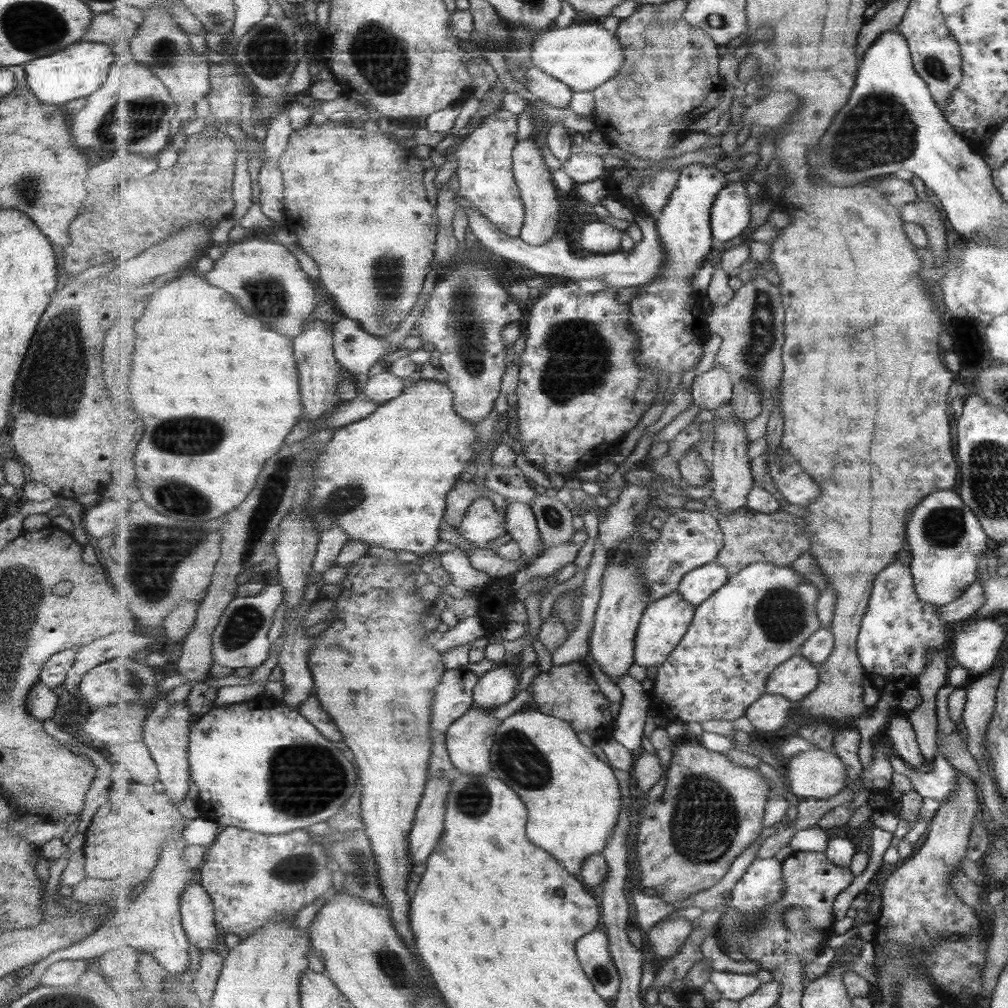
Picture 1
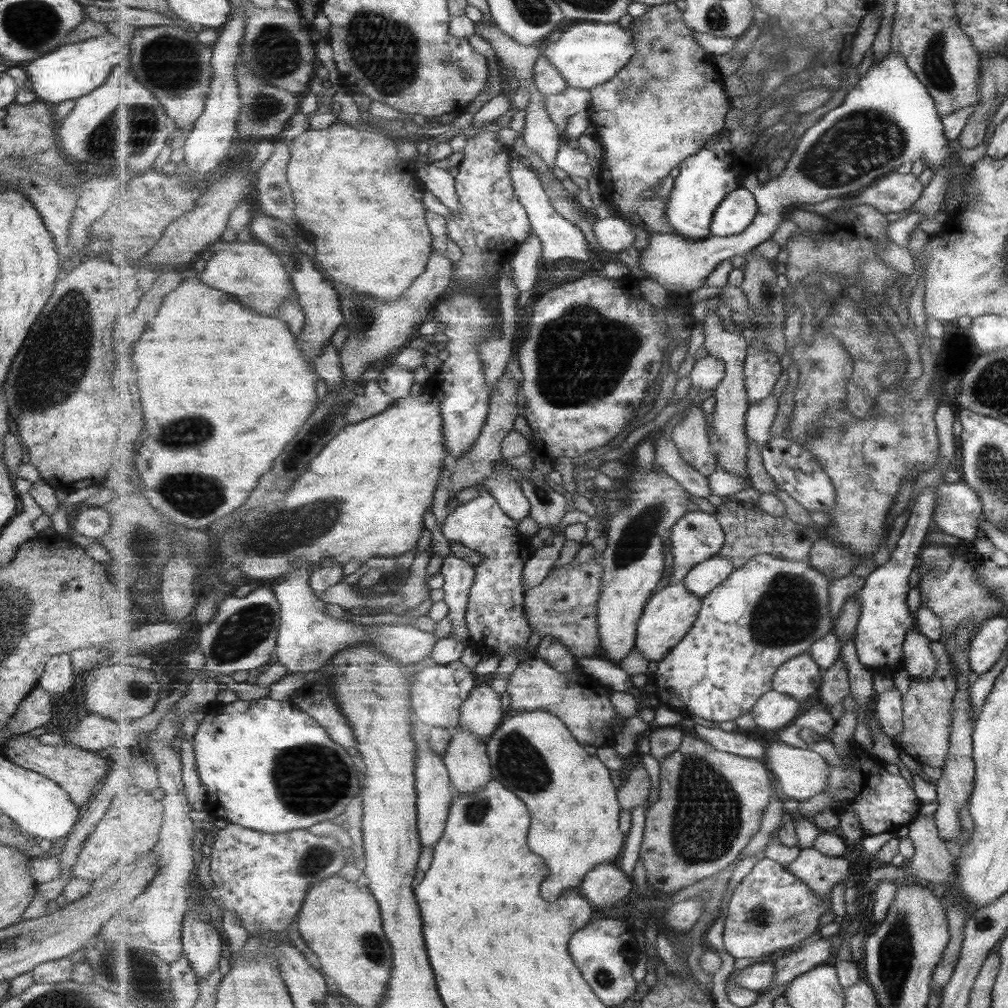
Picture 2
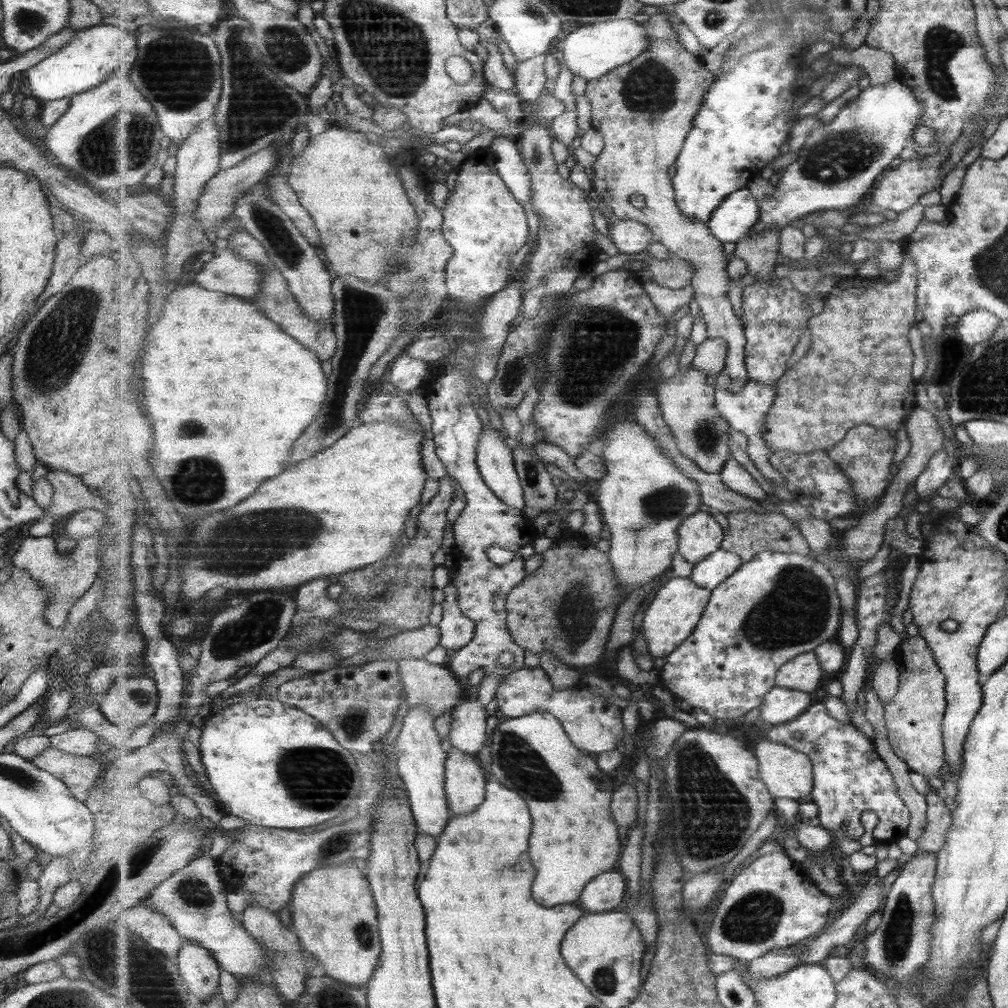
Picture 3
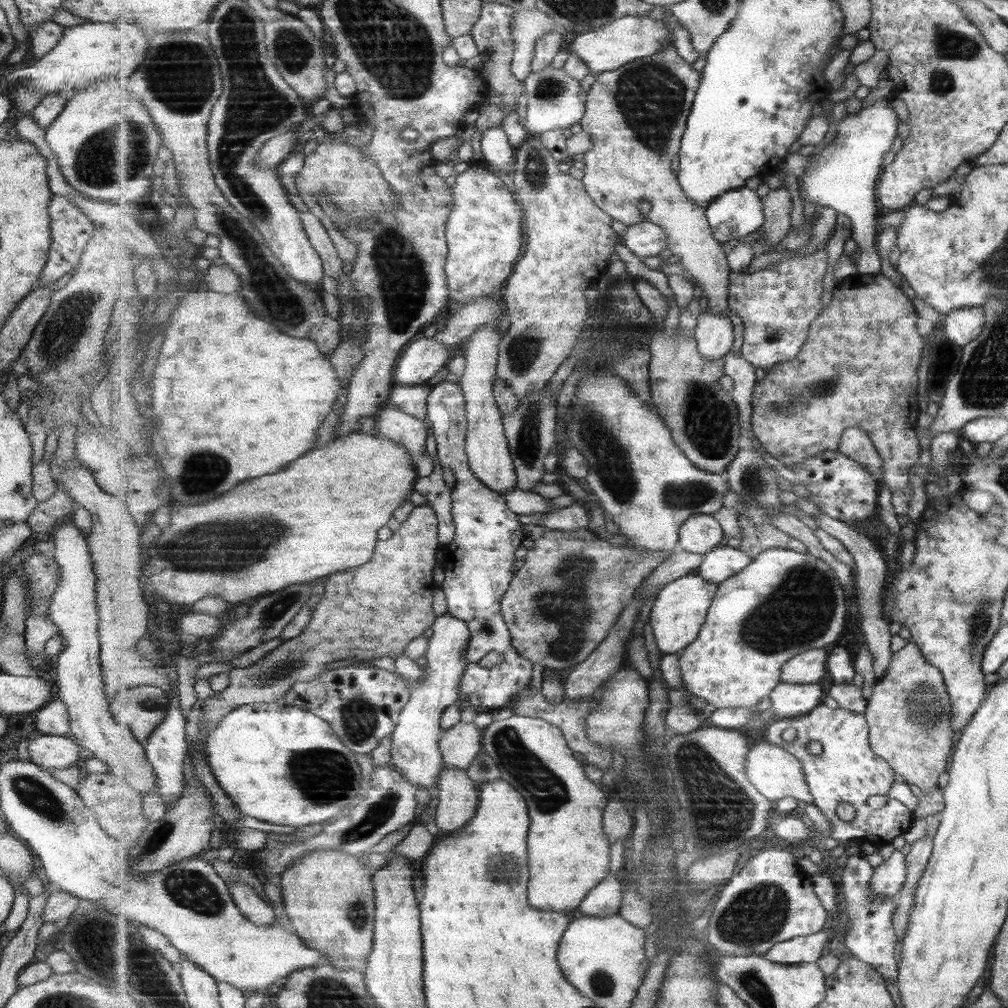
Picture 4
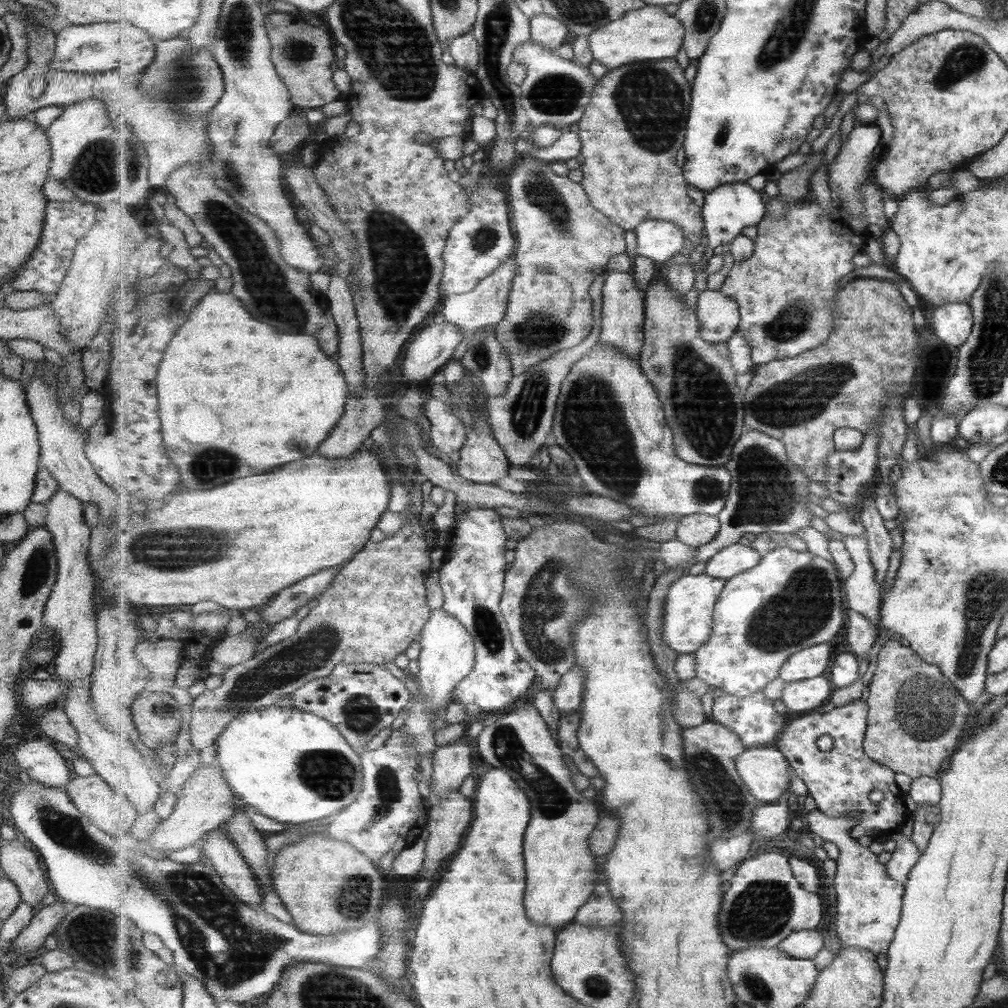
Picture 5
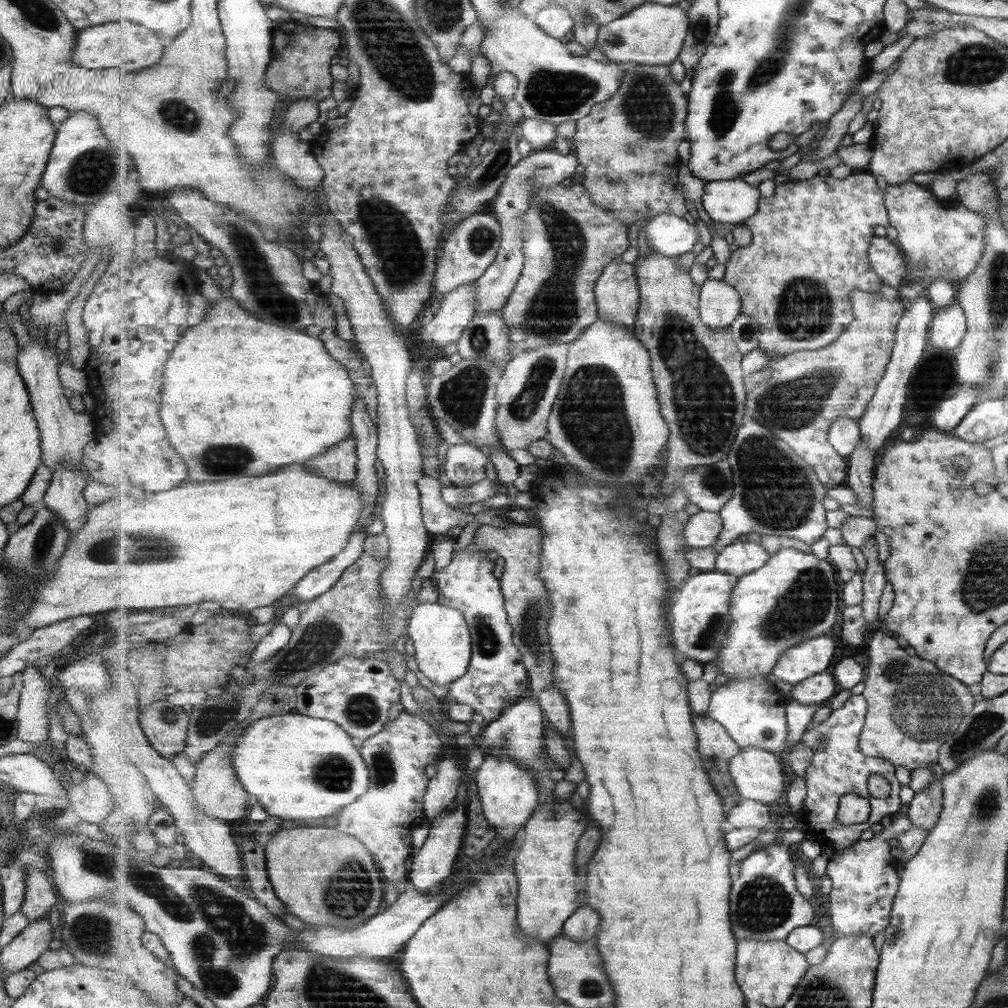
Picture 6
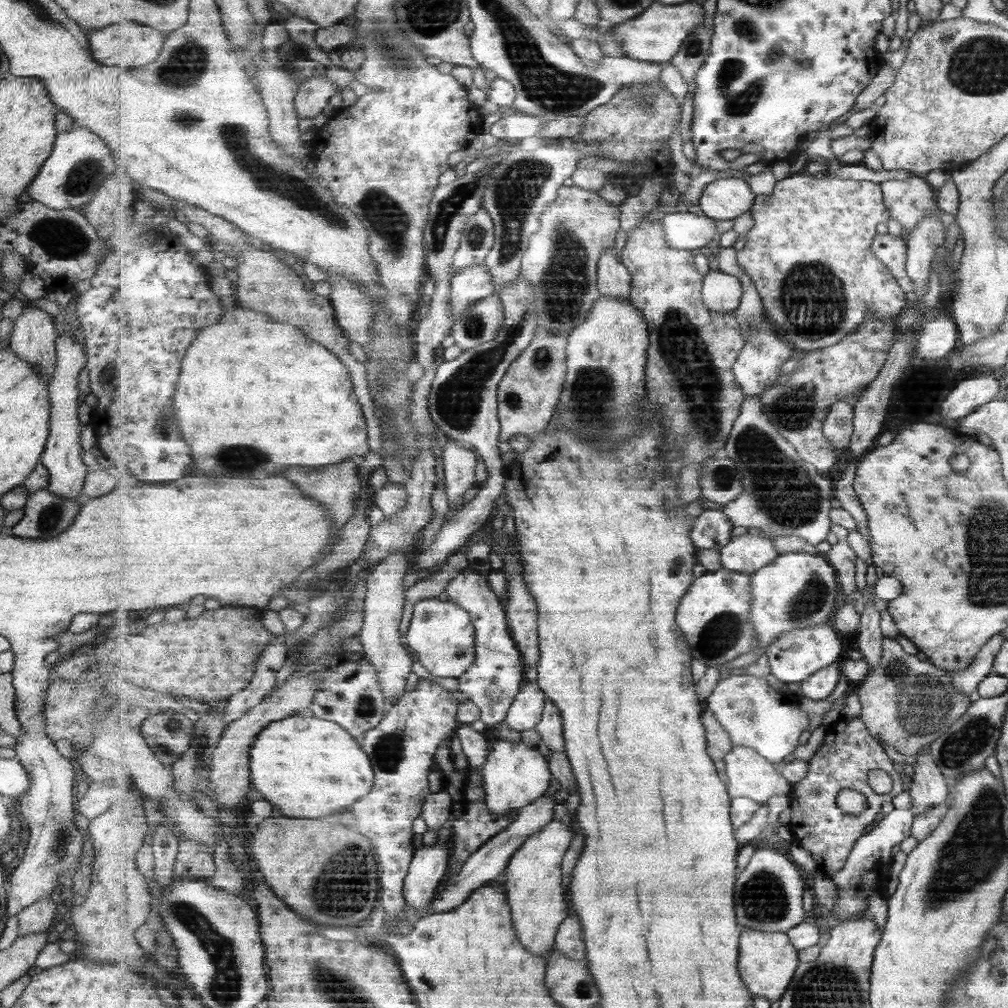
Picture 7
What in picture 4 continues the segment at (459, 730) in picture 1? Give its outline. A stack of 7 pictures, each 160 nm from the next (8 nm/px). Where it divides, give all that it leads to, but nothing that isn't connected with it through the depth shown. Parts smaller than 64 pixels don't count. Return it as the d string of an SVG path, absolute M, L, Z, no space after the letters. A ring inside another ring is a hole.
M443 768L438 779L435 818L443 832L455 832L474 818L480 803L479 784L463 769Z

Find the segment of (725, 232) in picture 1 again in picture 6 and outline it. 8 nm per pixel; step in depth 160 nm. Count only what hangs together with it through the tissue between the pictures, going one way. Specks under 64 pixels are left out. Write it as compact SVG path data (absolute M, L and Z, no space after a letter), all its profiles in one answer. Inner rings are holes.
M741 178L709 181L703 204L714 222L740 224L757 214L762 192Z

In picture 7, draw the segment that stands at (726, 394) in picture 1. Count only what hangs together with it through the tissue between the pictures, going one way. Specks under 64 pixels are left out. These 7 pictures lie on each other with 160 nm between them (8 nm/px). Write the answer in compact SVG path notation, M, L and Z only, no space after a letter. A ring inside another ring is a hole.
M709 270L704 276L703 302L715 312L735 312L741 304L743 293L742 282L737 276L721 270Z

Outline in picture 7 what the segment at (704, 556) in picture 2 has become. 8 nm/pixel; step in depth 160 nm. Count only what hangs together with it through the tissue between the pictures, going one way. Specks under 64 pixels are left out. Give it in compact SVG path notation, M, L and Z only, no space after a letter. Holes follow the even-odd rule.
M705 509L693 520L690 537L699 549L721 550L734 538L734 524L723 510Z

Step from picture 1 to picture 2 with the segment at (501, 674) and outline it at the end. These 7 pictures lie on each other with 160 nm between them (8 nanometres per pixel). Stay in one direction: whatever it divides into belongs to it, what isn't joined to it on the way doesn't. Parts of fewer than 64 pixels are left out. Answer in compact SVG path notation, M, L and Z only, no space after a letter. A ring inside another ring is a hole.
M491 682L481 683L472 689L461 708L459 727L487 741L502 722L500 695L491 688Z

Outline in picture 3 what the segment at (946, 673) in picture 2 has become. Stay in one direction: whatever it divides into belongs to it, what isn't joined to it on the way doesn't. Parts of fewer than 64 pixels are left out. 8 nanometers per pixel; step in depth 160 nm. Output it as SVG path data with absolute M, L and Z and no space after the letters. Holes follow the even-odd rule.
M914 635L907 638L902 654L898 654L900 666L900 687L897 694L884 705L885 722L889 731L888 739L901 760L907 763L907 768L915 774L920 774L926 781L929 776L941 778L939 768L943 766L943 751L941 724L946 712L944 674L931 656L926 640Z

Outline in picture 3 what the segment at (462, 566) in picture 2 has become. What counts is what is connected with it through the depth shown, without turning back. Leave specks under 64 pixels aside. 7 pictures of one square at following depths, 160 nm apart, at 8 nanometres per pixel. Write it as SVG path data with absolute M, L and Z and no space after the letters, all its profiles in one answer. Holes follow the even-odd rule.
M453 551L446 555L444 565L449 570L450 583L443 589L447 598L443 602L444 614L438 625L441 631L439 646L443 646L445 650L457 652L474 640L476 624L461 612L459 602L457 602L455 577L458 573L458 562Z

